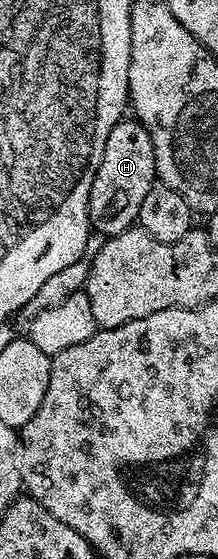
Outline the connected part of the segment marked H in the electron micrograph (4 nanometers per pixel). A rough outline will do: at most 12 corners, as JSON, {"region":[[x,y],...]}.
{"region":[[124,118],[89,189],[92,228],[128,231],[156,183],[153,141]]}

